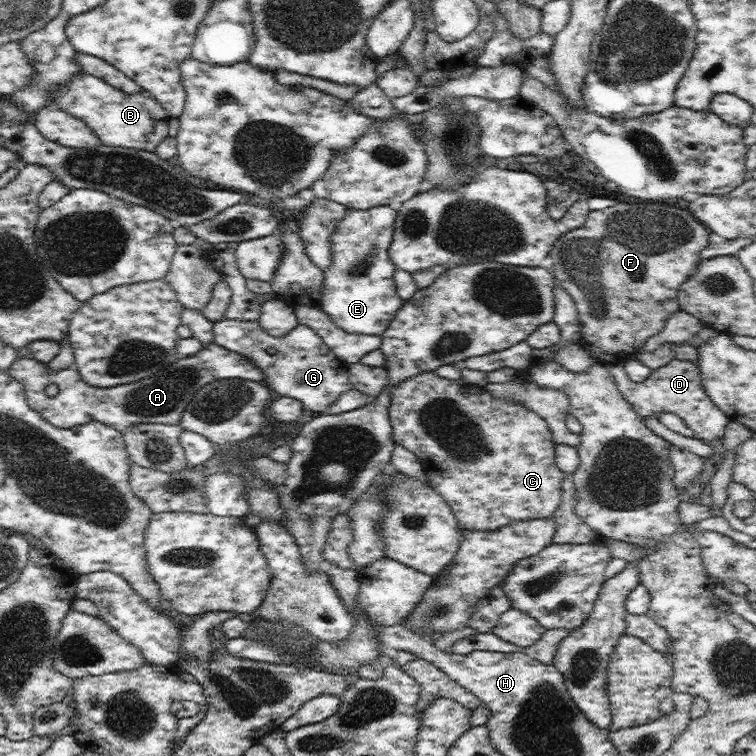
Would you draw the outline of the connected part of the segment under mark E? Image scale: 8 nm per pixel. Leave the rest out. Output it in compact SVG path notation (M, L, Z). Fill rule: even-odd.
M390 207L347 209L346 216L331 234L332 260L323 272L321 309L344 332L381 336L398 309L402 308L402 297L398 296L394 286L397 268L389 259L396 220L397 211Z

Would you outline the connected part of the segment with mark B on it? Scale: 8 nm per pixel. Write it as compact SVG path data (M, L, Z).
M74 74L74 78L58 86L53 100L60 110L83 120L98 136L102 145L127 147L154 152L160 142L169 136L168 111L148 92L126 94L96 76Z

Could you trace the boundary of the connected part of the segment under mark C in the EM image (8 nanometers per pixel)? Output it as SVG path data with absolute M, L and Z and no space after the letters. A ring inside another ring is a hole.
M440 371L421 372L393 388L389 404L389 419L393 428L393 439L417 456L417 460L422 464L429 478L430 487L438 492L438 495L442 496L442 499L450 506L461 530L490 531L518 521L551 518L556 513L557 508L560 507L562 503L561 485L565 480L569 480L570 474L563 473L558 468L555 458L557 444L553 441L546 420L538 416L538 413L517 402L517 400L492 396L485 388L467 383L461 378L460 380L448 380L441 375Z

